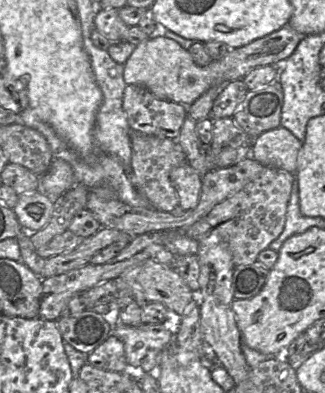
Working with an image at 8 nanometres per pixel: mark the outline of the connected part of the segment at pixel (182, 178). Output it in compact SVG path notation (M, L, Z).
M189 163L172 169L170 181L176 190L179 206L184 211L194 209L200 198L202 176Z

